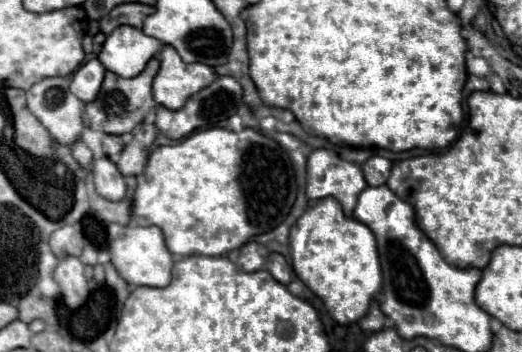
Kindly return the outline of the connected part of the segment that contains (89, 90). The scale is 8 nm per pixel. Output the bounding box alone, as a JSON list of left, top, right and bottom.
[71,59,105,103]

